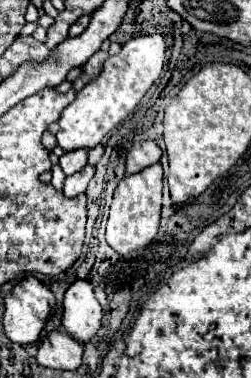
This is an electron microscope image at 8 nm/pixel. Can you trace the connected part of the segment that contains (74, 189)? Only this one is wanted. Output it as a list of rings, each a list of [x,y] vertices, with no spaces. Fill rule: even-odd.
[[[84,165],[84,169],[80,173],[76,173],[72,177],[66,177],[66,181],[64,181],[64,195],[76,197],[76,195],[84,193],[86,187],[88,187],[88,181],[94,175],[94,169],[96,169],[94,165]]]

